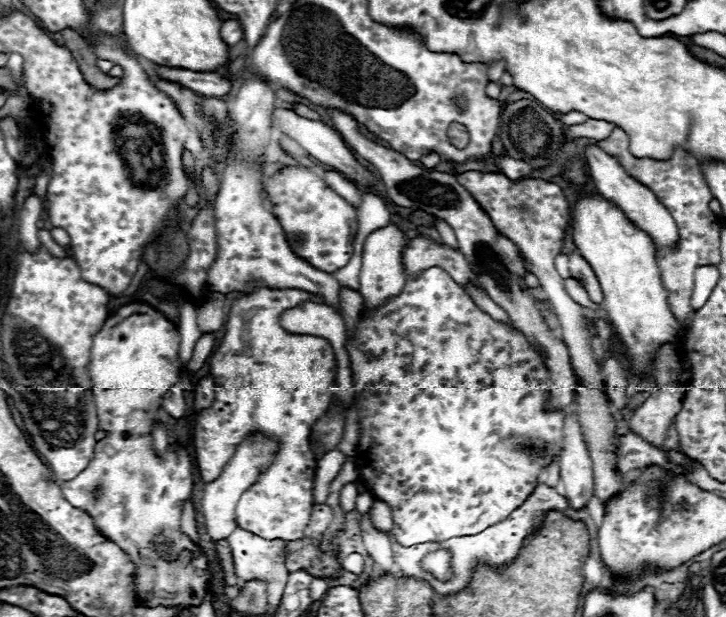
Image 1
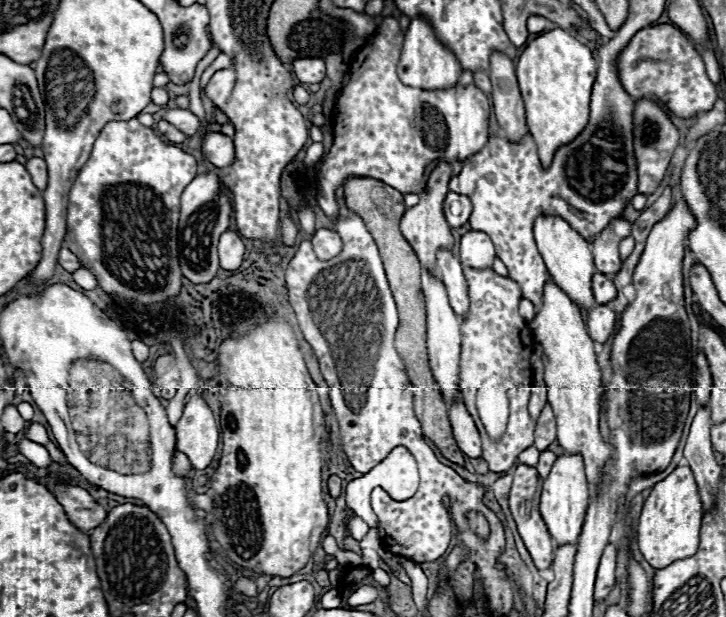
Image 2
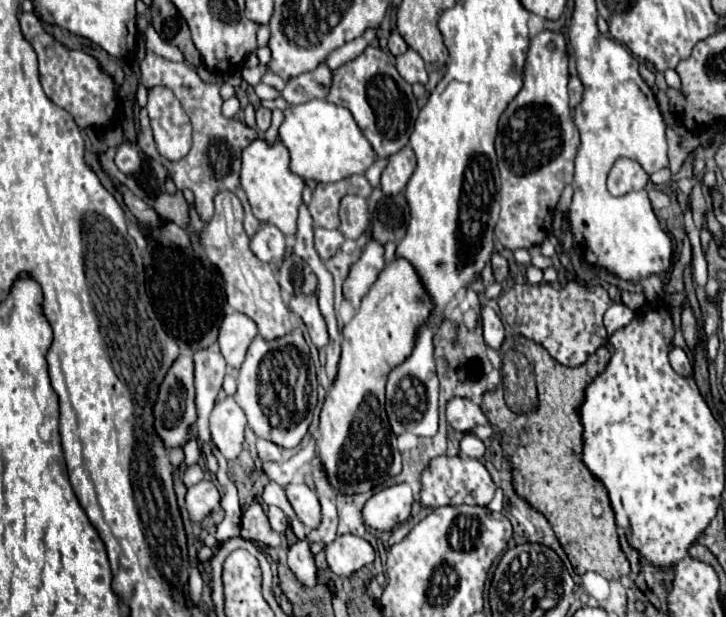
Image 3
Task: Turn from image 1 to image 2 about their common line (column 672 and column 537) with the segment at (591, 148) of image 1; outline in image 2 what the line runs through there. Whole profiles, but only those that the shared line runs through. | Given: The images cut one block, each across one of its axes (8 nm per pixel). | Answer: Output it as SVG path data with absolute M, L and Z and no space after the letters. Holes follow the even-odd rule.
M540 216L534 224L534 238L538 244L538 250L548 266L548 272L552 280L560 286L562 292L568 294L568 298L582 310L588 312L590 308L596 306L594 294L592 294L592 276L596 274L594 266L594 256L590 250L590 242L586 242L576 230L568 226L562 218L556 216Z

